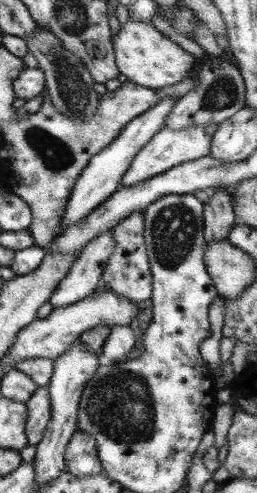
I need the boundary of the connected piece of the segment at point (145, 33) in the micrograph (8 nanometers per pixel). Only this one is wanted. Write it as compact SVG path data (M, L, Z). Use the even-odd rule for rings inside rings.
M127 21L120 25L119 32L112 40L115 65L118 73L127 81L148 89L160 89L174 85L184 78L193 76L197 69L195 57L168 40L150 23Z

